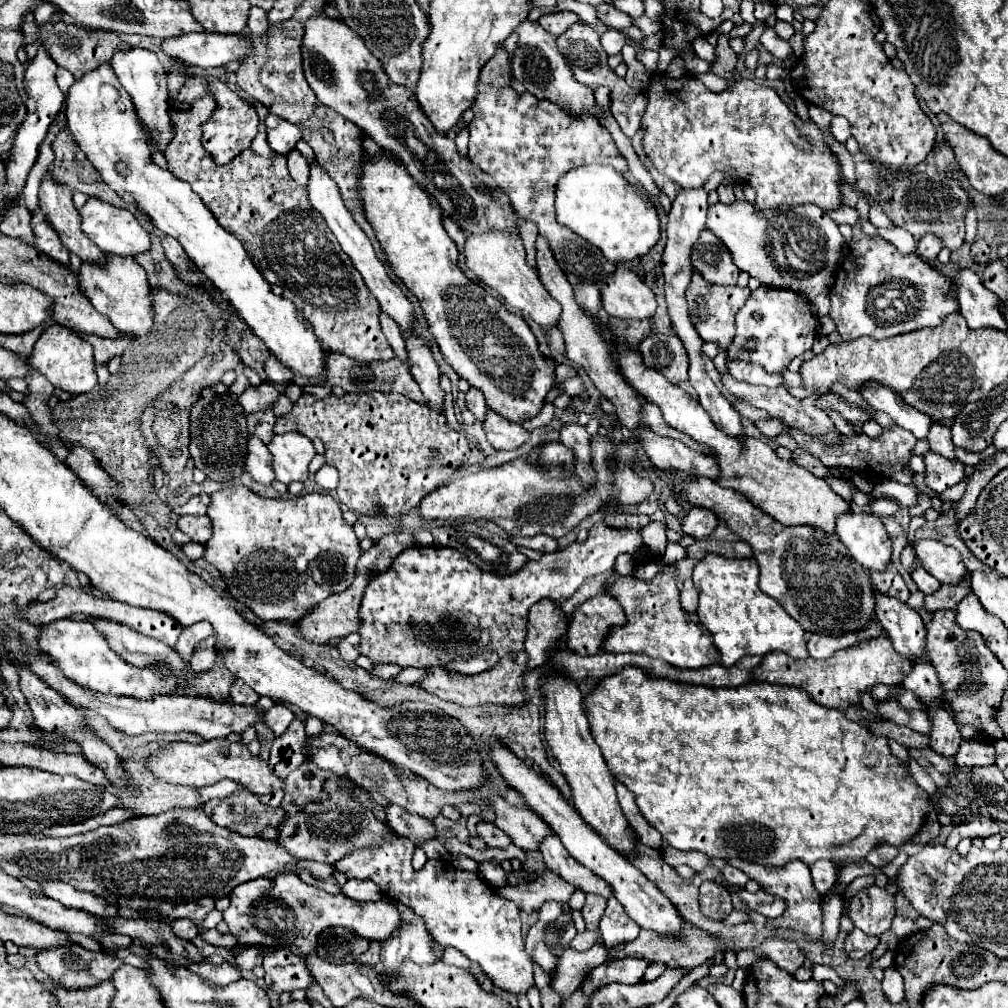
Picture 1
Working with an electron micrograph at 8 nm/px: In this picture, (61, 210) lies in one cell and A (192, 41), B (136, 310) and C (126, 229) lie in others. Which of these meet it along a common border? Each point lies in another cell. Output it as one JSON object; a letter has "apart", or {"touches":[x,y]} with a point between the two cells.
{"A":"apart","B":{"touches":[94,261]},"C":{"touches":[86,235]}}

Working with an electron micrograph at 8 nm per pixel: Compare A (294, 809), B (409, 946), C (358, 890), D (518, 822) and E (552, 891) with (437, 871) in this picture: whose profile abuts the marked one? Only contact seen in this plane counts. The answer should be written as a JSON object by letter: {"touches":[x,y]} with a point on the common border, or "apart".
{"A":{"touches":[365,845]},"B":{"touches":[422,920]},"C":{"touches":[369,879]},"D":"apart","E":{"touches":[506,898]}}

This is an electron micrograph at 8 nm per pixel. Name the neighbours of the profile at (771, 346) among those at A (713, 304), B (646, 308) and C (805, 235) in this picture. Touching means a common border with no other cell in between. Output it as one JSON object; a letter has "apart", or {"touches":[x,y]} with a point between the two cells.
{"A":{"touches":[734,319]},"B":"apart","C":{"touches":[787,289]}}

